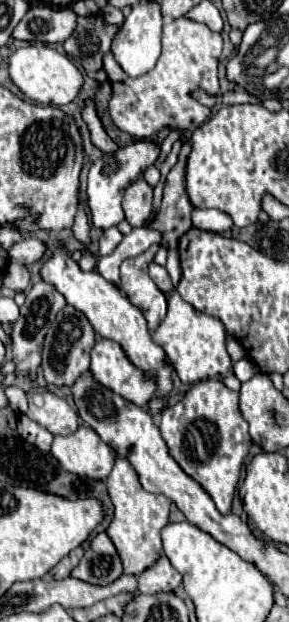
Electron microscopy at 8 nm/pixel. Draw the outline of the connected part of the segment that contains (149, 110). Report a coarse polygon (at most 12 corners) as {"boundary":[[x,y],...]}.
{"boundary":[[191,19],[163,25],[163,51],[141,77],[111,53],[113,123],[147,139],[193,131],[219,93],[223,39]]}

